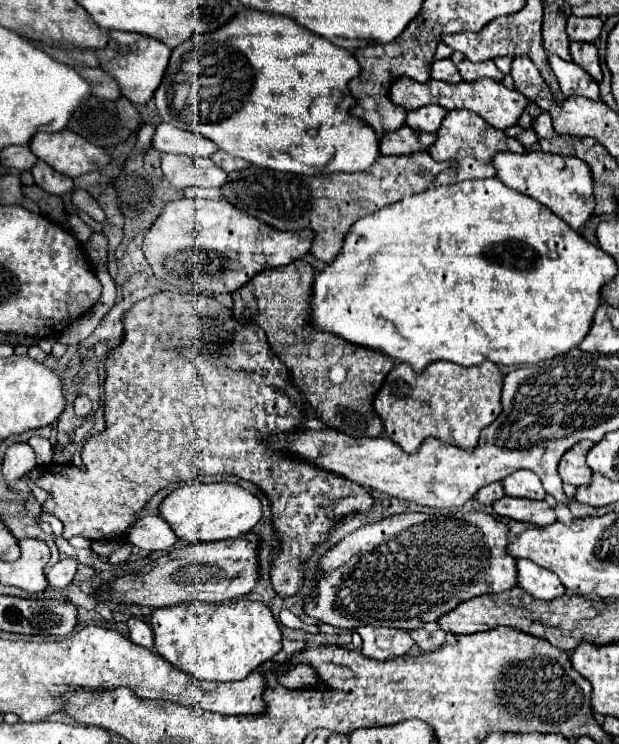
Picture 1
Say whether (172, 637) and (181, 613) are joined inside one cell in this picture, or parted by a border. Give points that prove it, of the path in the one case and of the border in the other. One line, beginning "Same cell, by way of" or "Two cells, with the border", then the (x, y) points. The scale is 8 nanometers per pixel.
Same cell, by way of (179, 635), (172, 618)

